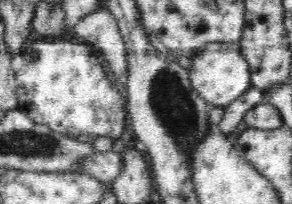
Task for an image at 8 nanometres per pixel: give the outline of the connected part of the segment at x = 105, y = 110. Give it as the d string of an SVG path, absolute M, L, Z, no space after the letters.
M40 39L26 45L22 55L24 60L16 72L18 108L25 110L37 125L47 125L57 133L87 143L97 137L121 137L126 99L111 85L92 46L70 39Z

